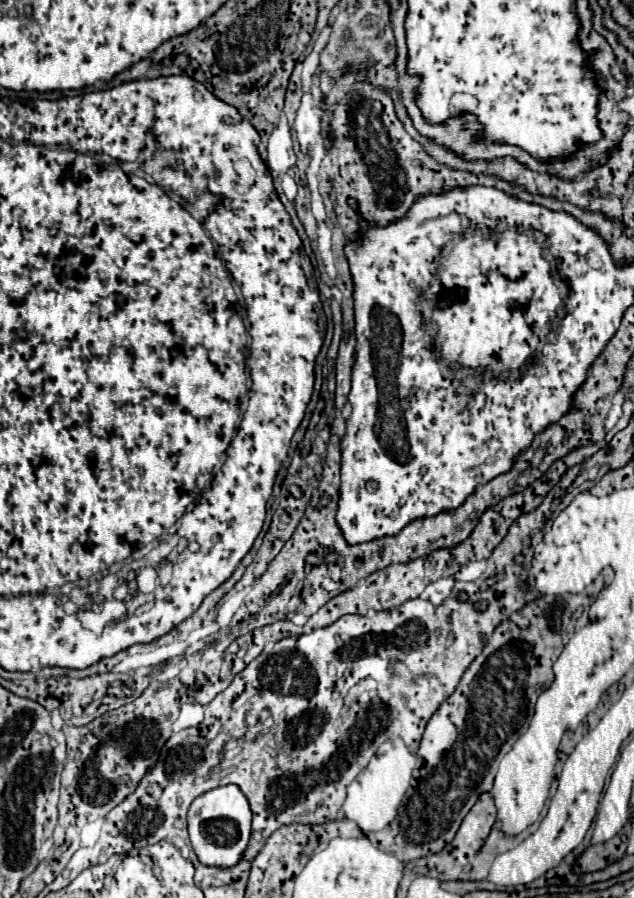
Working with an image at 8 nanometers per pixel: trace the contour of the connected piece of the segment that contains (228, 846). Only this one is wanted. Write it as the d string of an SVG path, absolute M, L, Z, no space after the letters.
M220 785L198 795L188 809L188 835L202 865L232 867L240 861L250 839L252 811L246 795L236 785Z

